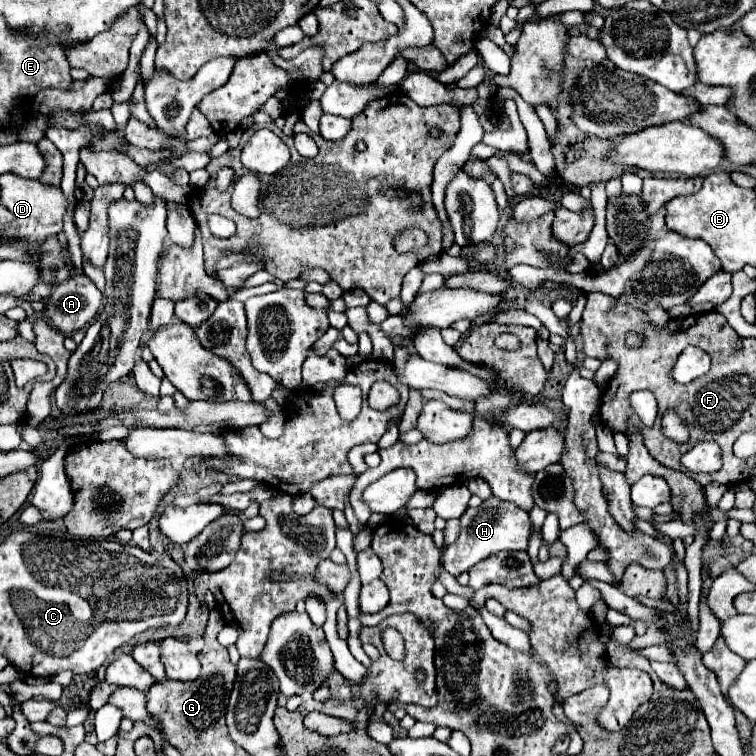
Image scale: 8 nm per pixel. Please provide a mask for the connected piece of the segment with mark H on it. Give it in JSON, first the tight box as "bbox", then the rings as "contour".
{"bbox":[441,497,533,577],"contour":[[[489,497],[475,509],[467,509],[461,515],[461,533],[455,543],[451,543],[443,555],[441,565],[447,573],[457,577],[463,571],[469,571],[475,563],[499,551],[527,551],[529,537],[533,535],[533,525],[529,521],[529,513],[521,511],[515,503],[505,503],[497,497]]]}

